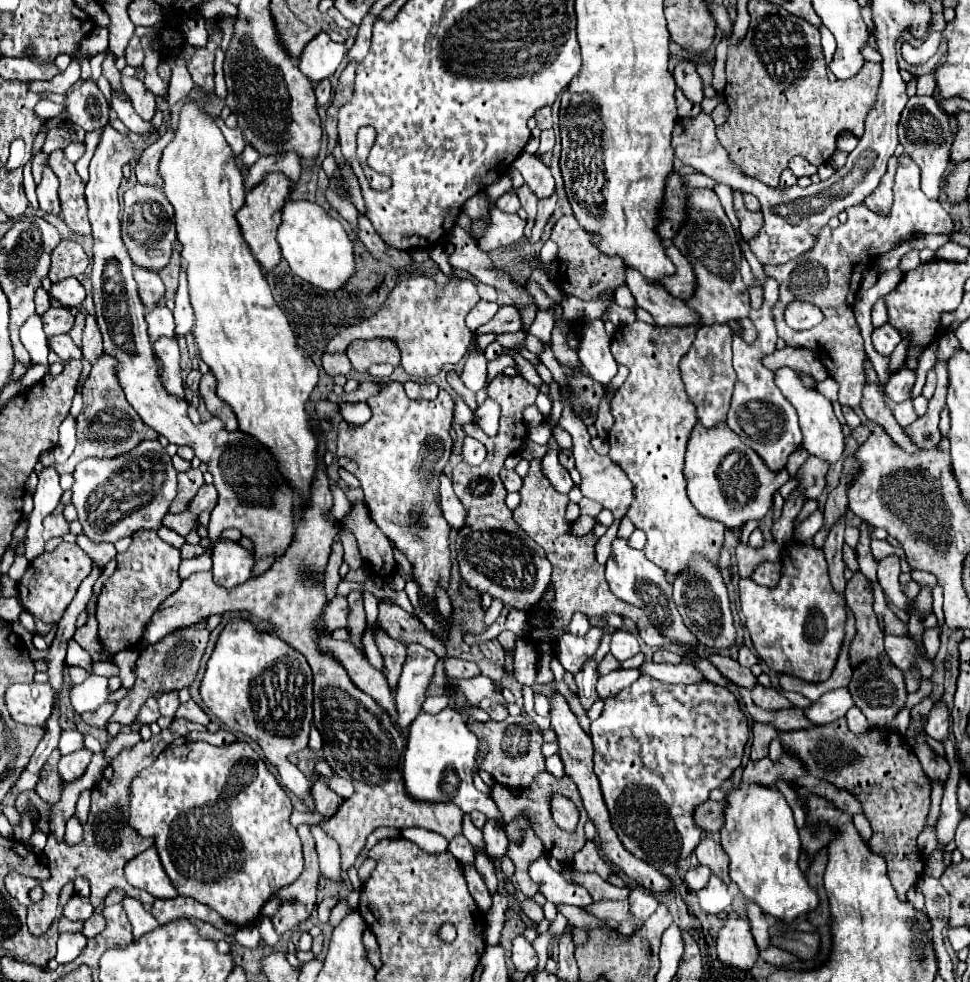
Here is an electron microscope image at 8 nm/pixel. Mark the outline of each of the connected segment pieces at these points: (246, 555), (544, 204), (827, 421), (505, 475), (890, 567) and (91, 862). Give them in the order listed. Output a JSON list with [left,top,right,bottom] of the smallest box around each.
[[212,537,256,589],[530,195,556,243],[776,367,844,463],[500,469,522,491],[878,555,908,609],[6,729,168,937]]

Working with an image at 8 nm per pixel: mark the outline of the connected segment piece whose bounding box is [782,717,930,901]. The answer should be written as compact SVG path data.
M844 717L816 729L782 733L782 745L804 763L810 775L848 789L858 797L874 829L868 845L886 859L892 885L904 901L906 891L916 885L924 871L916 839L930 813L930 779L922 771L914 751L902 745L900 737L888 729L874 729L864 737L856 737L848 731Z

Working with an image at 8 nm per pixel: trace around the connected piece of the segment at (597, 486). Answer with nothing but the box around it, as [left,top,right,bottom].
[558,401,634,521]

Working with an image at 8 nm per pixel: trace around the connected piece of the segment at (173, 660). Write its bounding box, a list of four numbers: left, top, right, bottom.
[110,621,208,725]

